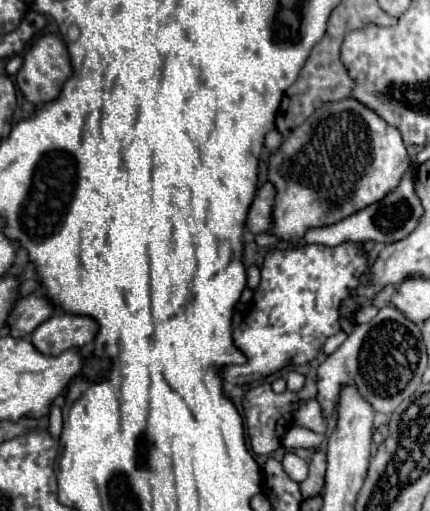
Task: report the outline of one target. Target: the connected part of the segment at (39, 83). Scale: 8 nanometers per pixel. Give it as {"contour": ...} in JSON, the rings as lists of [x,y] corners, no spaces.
{"contour":[[[47,35],[31,45],[29,53],[25,55],[23,67],[17,73],[17,85],[19,85],[21,93],[25,95],[25,99],[29,99],[35,105],[43,105],[43,103],[55,101],[59,97],[59,93],[69,77],[71,77],[71,61],[69,61],[69,53],[67,53],[63,41],[59,41],[55,35]]]}

